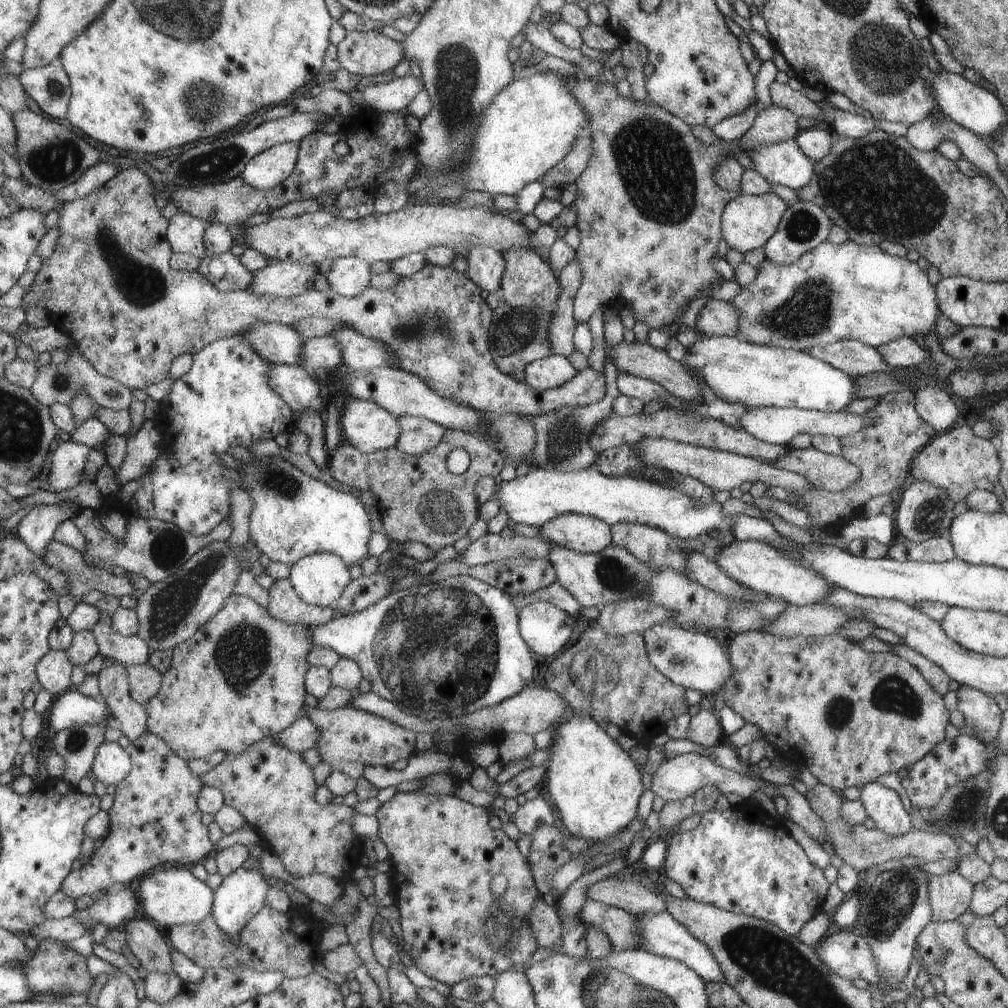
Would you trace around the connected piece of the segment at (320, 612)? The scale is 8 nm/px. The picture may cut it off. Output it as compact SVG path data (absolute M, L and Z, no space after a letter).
M290 578L275 580L269 588L269 598L268 612L288 624L323 625L336 616L333 605L322 607L304 602L296 594Z

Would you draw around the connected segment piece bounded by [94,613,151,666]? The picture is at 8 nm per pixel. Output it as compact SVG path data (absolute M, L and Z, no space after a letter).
M102 614L95 630L100 643L101 652L114 661L124 665L140 665L149 662L148 644L140 636L124 636L114 628L114 620L110 614Z

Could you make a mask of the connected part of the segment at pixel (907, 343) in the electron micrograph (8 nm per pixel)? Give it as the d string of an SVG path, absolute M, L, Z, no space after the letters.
M900 337L888 344L876 348L880 350L884 362L894 368L916 366L922 364L926 358L930 358L928 347L922 348L914 338Z

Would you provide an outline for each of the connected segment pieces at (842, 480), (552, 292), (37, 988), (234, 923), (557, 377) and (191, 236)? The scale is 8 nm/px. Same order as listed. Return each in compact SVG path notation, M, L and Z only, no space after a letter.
M812 445L807 449L790 446L783 458L766 462L778 470L784 469L786 472L800 474L807 478L814 488L831 493L848 488L862 476L860 468L847 461L841 454L826 454Z
M512 246L502 252L506 260L506 271L502 276L501 288L504 302L512 308L541 308L553 309L561 296L561 281L553 272L548 260L543 260L532 248Z
M47 938L42 946L38 946L36 956L22 966L24 972L30 978L30 988L36 994L46 994L56 992L56 994L87 994L96 984L96 976L90 972L88 957L78 954L76 950L68 948L64 942Z
M244 866L231 872L216 890L216 899L213 903L213 916L218 928L228 936L228 940L236 942L240 938L242 928L245 928L250 920L254 919L261 908L264 907L266 895L270 886L266 882L262 872L258 870L244 870Z
M553 354L530 362L524 370L524 381L532 388L548 390L569 383L578 372L564 355Z
M179 210L169 219L169 241L174 252L192 254L199 259L209 257L203 241L206 229L205 221Z

